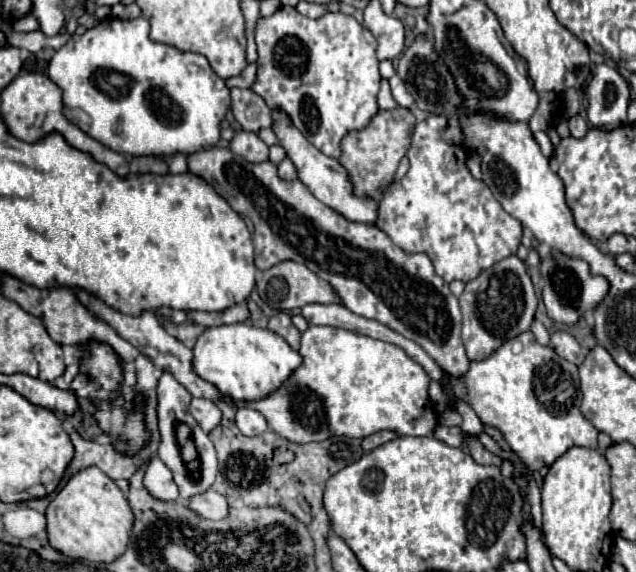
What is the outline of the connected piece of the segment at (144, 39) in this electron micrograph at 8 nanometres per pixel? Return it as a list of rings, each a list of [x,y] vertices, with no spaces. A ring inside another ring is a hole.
[[[141,16],[141,18],[135,18],[135,20],[119,20],[119,18],[107,18],[103,20],[101,24],[89,28],[83,36],[71,36],[69,42],[65,46],[61,46],[53,58],[49,60],[49,68],[47,68],[47,74],[49,78],[63,88],[63,112],[65,116],[77,124],[83,132],[87,132],[91,138],[99,140],[103,146],[119,152],[119,154],[127,154],[127,156],[155,156],[155,158],[171,158],[175,154],[195,154],[195,152],[201,152],[201,150],[207,150],[207,148],[213,148],[217,146],[217,142],[221,140],[221,122],[227,118],[227,112],[231,112],[231,94],[229,94],[229,88],[225,84],[223,78],[217,76],[217,72],[211,68],[209,60],[203,56],[203,54],[197,54],[197,52],[183,52],[183,50],[177,50],[175,46],[167,46],[167,44],[157,44],[157,42],[151,42],[149,36],[147,36],[147,30],[149,30],[149,24],[147,20]]]

